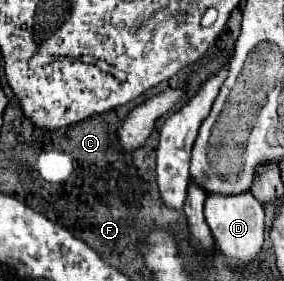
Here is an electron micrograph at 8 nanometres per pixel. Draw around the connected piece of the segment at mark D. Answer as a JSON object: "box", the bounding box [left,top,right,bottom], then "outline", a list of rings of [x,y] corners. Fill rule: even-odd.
{"box":[205,190,265,262],"outline":[[[247,190],[247,194],[209,194],[205,200],[205,220],[211,228],[221,254],[235,258],[237,262],[249,262],[263,246],[265,238],[265,214],[261,202]]]}

